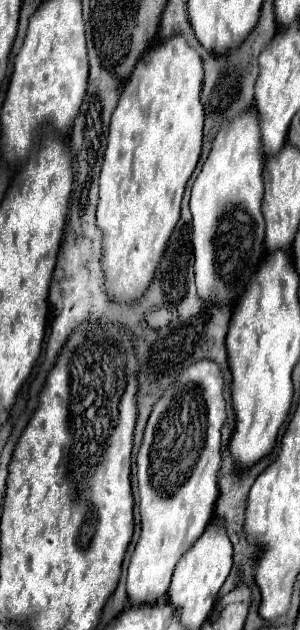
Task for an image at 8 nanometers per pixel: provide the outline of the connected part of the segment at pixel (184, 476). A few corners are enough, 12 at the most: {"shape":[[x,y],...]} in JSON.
{"shape":[[218,364],[160,396],[136,454],[132,604],[166,594],[218,500]]}

